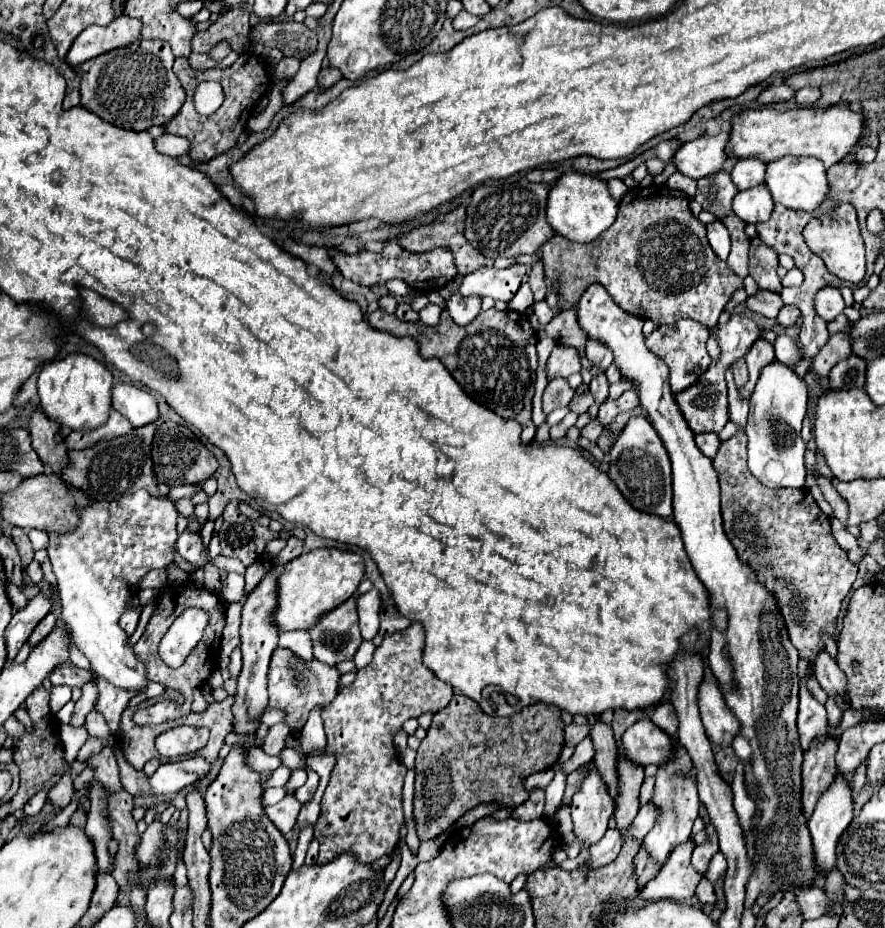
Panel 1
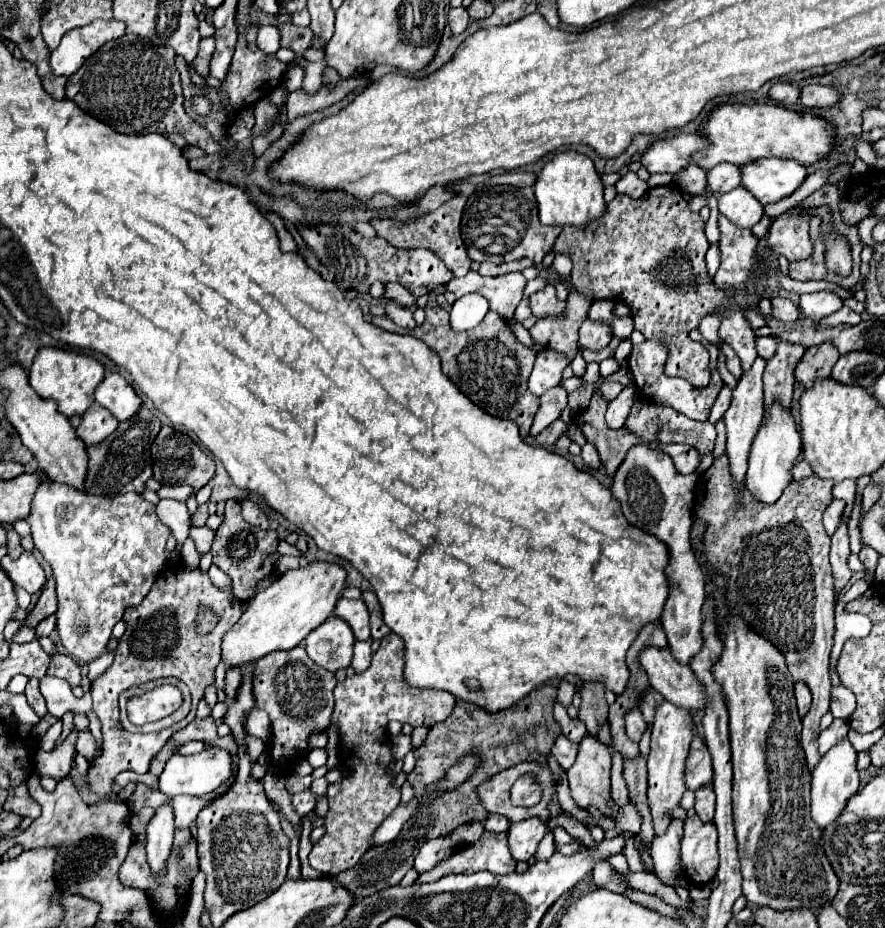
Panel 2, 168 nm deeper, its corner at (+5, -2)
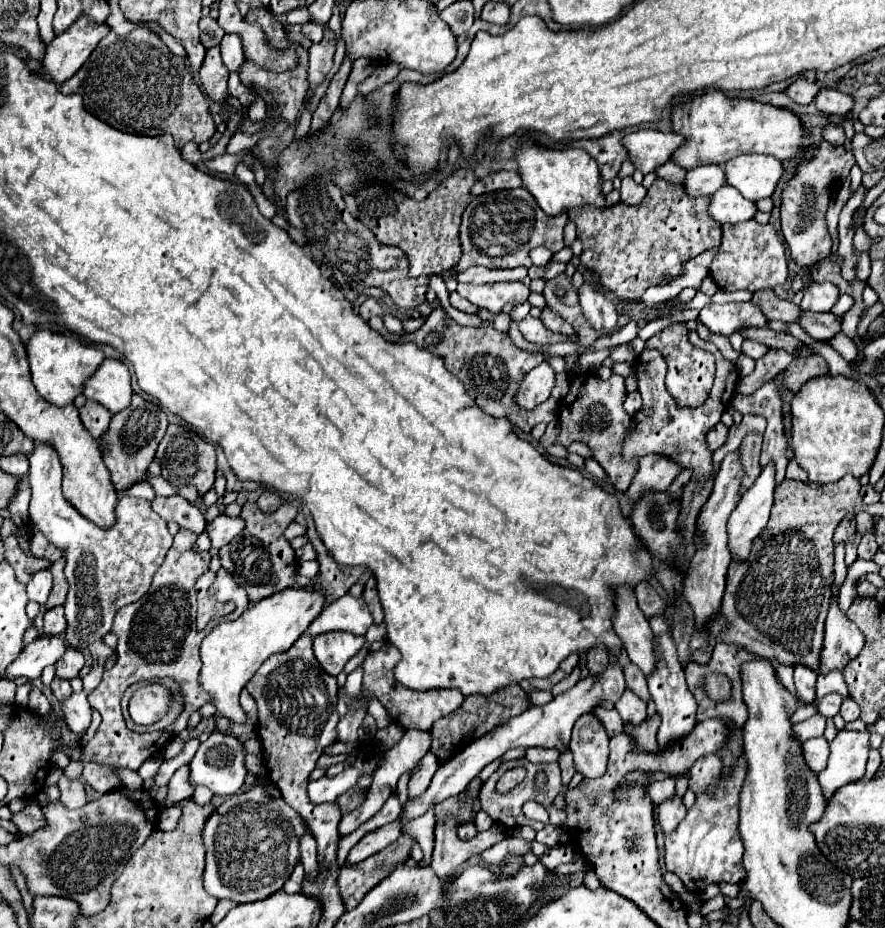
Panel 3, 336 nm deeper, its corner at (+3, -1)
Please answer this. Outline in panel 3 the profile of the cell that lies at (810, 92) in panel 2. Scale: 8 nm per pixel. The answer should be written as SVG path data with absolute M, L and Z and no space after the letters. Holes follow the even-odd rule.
M820 89L820 93L816 95L816 109L818 111L824 111L828 115L846 115L852 105L854 105L854 99L850 95L844 95L836 89Z

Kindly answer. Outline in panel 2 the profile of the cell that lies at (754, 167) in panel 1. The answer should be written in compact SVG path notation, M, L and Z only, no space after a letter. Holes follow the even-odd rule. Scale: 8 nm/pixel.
M718 164L708 170L708 190L714 194L730 192L740 186L740 168L732 164Z

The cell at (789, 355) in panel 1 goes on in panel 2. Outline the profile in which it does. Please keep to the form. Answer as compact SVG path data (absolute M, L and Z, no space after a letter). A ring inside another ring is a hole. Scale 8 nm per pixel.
M762 336L762 338L756 338L756 352L758 352L758 356L762 356L764 360L770 360L770 358L774 356L776 346L778 346L778 342L776 342L774 336Z

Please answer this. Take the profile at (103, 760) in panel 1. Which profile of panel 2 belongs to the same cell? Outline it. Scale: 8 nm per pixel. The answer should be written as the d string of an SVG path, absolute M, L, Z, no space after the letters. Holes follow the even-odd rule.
M80 730L80 732L78 732L76 750L78 750L78 754L86 756L88 760L94 756L94 752L96 752L96 744L94 744L94 738L92 738L92 734L90 734L88 730Z

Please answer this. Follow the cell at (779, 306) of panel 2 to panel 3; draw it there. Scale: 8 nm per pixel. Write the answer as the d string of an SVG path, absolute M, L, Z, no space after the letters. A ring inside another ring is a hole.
M800 311L798 325L816 341L830 341L840 331L840 319L834 313L810 313Z

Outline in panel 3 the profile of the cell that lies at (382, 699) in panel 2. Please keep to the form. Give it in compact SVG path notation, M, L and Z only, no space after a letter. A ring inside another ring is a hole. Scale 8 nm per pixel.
M384 641L382 649L380 651L368 651L364 663L362 663L362 669L364 669L364 683L362 683L362 695L358 701L350 701L346 691L340 689L338 695L340 699L350 707L350 709L358 709L360 705L368 707L368 699L370 697L376 697L384 707L386 711L390 713L390 719L392 723L404 727L404 729L426 729L430 731L432 725L450 715L452 711L456 711L462 701L464 701L464 695L458 691L458 689L432 689L432 691L414 691L414 689L406 689L402 687L396 679L394 679L394 667L400 659L400 651L390 643L390 641Z

